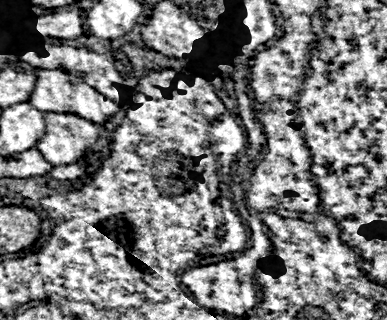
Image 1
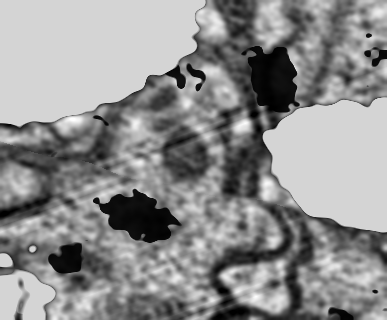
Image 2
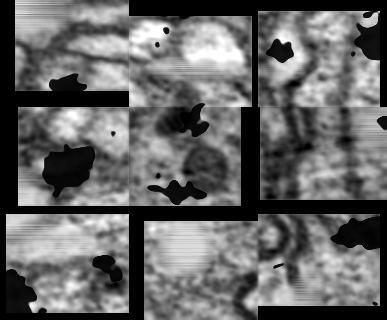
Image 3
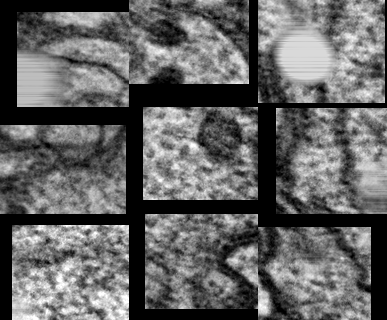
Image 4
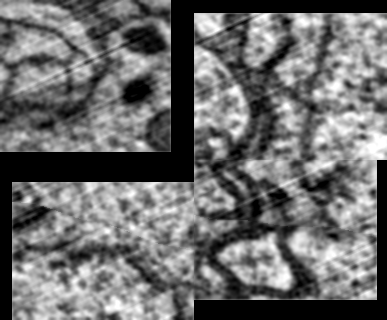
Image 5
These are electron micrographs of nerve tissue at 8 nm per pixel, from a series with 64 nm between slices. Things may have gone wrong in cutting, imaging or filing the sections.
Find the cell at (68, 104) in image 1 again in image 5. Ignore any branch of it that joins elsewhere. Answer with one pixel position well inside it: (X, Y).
(24, 42)

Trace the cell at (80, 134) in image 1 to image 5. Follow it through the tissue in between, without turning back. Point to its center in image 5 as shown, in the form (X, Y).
(32, 77)

